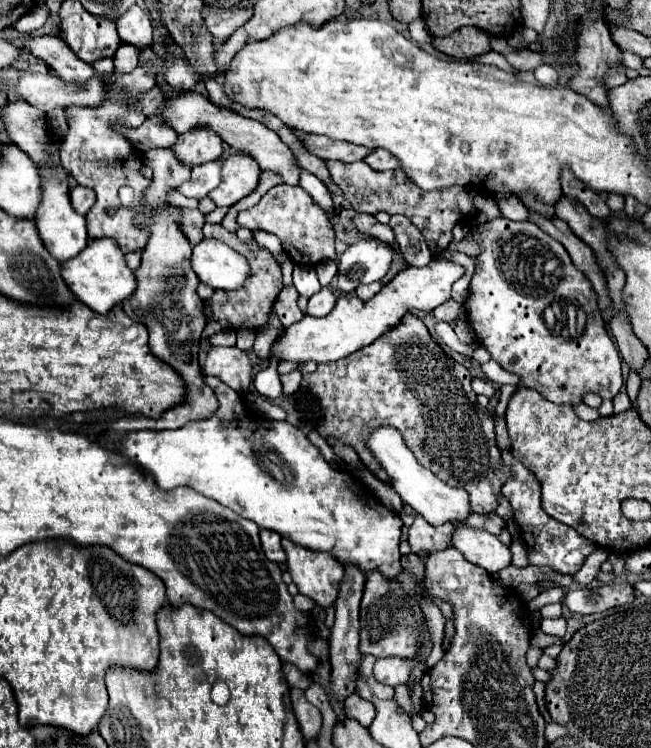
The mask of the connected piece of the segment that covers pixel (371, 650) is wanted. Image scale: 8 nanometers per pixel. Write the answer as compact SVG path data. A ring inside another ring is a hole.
M408 569L386 579L380 571L366 573L366 587L360 607L360 653L374 657L414 657L420 649L424 611L420 601L426 597L424 579L416 579Z

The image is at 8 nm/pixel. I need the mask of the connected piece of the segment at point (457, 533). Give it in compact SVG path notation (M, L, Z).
M466 519L454 523L452 543L466 559L484 567L488 573L496 573L512 561L512 553L504 543L500 543L486 529L470 527Z

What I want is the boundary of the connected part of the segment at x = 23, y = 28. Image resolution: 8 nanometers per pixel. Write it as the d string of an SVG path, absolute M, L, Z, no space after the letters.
M46 5L38 6L26 15L22 16L14 24L14 28L22 34L30 33L41 28L46 23L48 15L49 9Z

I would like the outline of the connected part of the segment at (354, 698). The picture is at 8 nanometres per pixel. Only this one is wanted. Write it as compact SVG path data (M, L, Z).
M352 693L346 701L344 701L344 713L350 719L356 719L358 723L362 723L362 727L370 727L376 711L374 705L362 697L358 697L356 693Z

